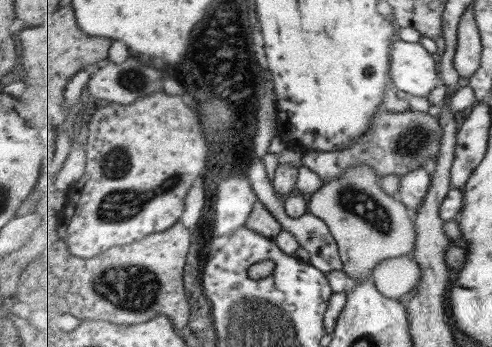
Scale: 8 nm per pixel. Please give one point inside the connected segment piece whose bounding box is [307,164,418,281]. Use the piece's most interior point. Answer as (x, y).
(369, 226)

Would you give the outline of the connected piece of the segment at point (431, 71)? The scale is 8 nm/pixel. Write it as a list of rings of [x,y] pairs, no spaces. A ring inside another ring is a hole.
[[[403,40],[393,42],[393,46],[391,46],[391,80],[397,90],[407,92],[409,96],[419,96],[419,98],[426,99],[435,88],[445,85],[433,54],[420,42],[413,43]]]

